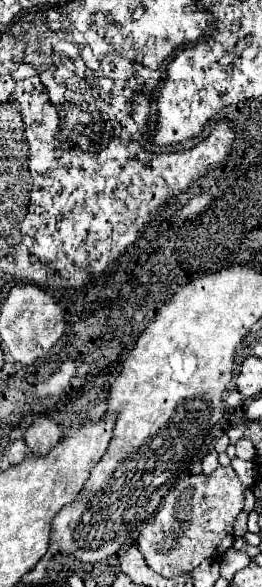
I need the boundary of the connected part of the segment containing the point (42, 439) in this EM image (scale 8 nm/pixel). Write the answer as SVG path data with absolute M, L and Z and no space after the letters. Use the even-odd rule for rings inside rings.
M38 418L24 434L26 446L34 456L46 456L58 442L62 434L56 422L50 418Z

